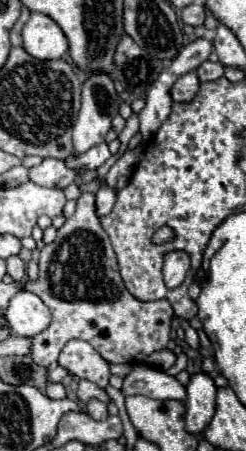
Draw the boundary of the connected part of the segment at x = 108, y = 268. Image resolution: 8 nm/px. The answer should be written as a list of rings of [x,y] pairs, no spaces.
[[[82,193],[76,203],[78,205],[76,205],[74,215],[58,229],[58,237],[54,239],[54,243],[46,245],[40,251],[40,261],[38,261],[40,279],[36,283],[28,281],[24,285],[24,289],[36,293],[52,313],[50,325],[42,333],[38,333],[32,341],[32,359],[38,365],[48,367],[50,363],[58,359],[62,347],[68,341],[82,339],[82,341],[88,341],[108,363],[144,363],[146,355],[166,349],[170,341],[170,323],[174,317],[174,309],[166,299],[140,301],[132,297],[132,293],[126,289],[120,277],[120,269],[116,263],[116,253],[112,249],[112,243],[100,225],[100,217],[96,215],[94,193]]]

